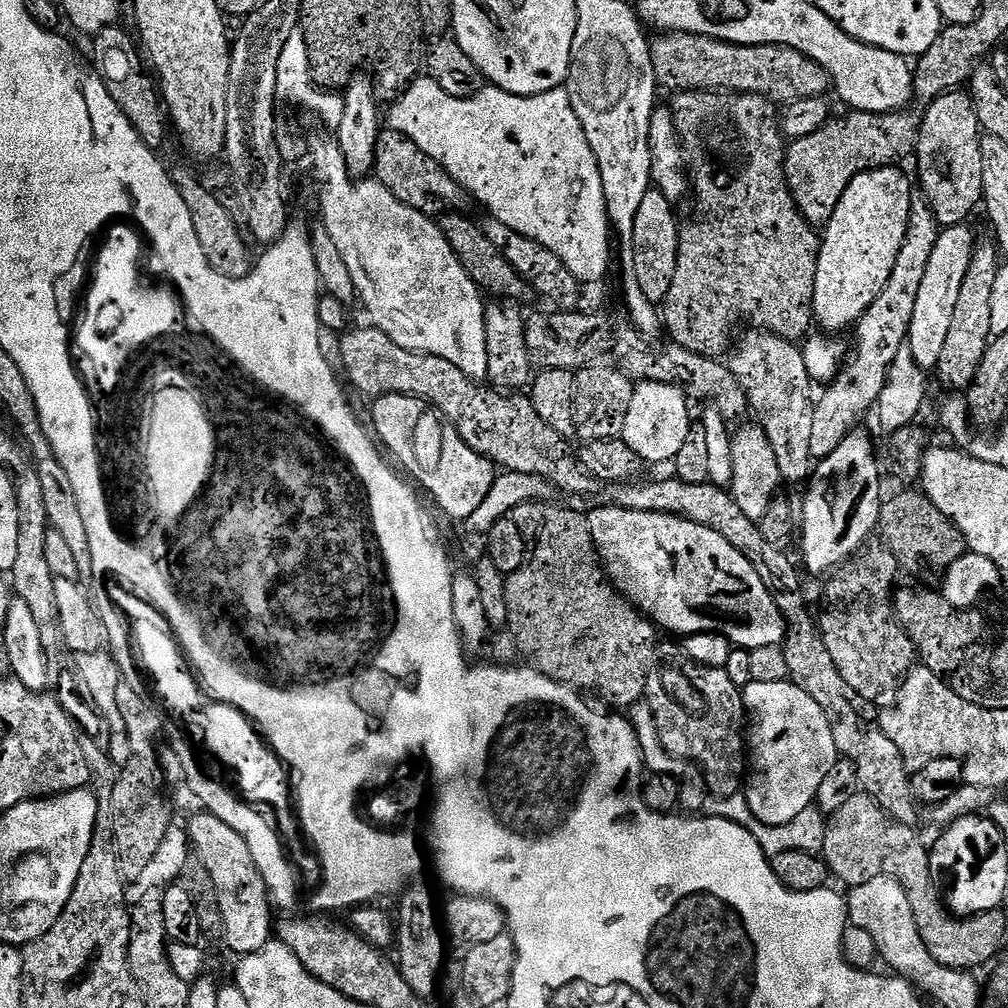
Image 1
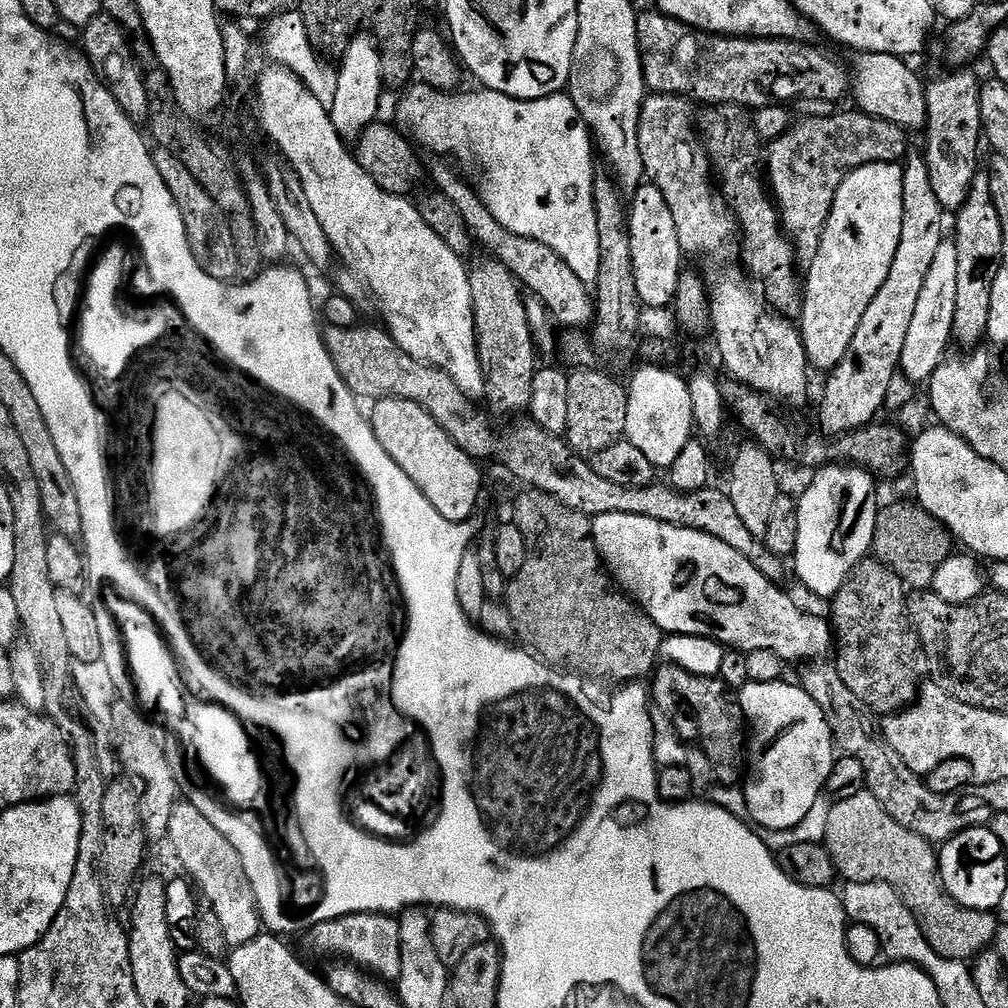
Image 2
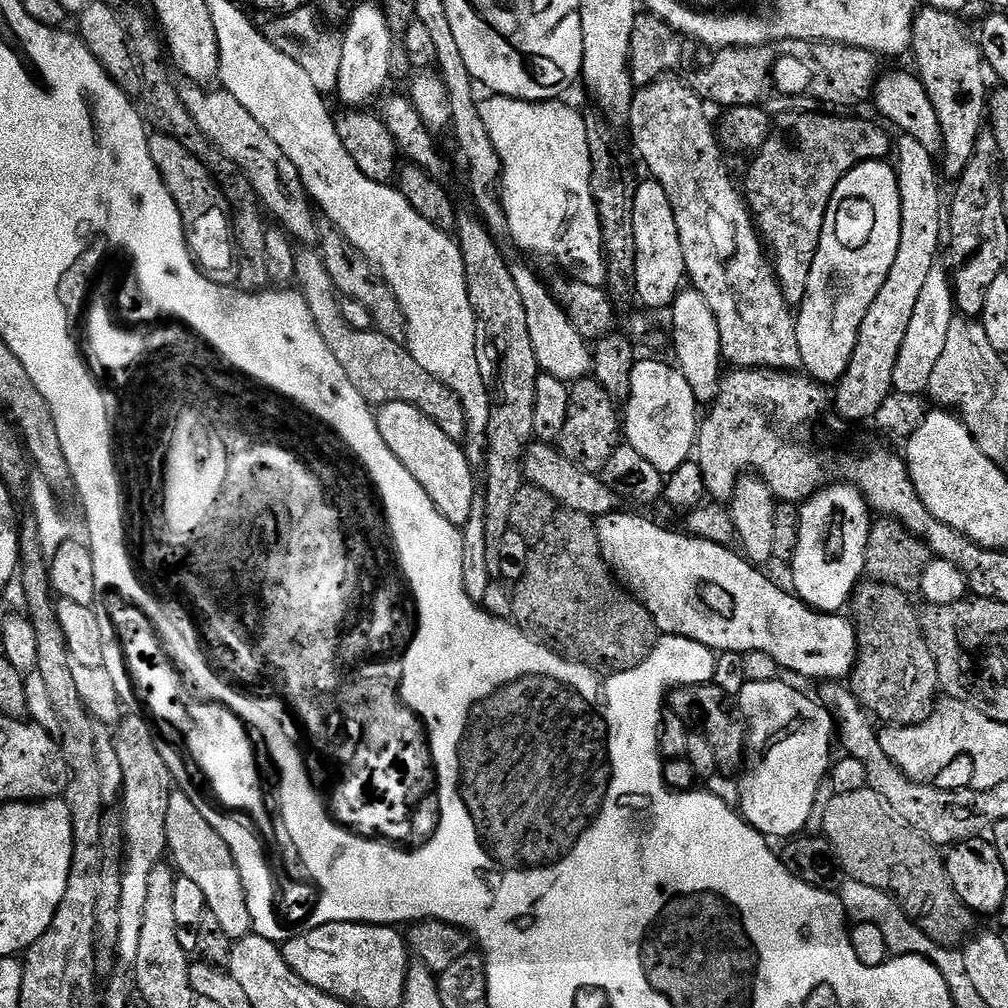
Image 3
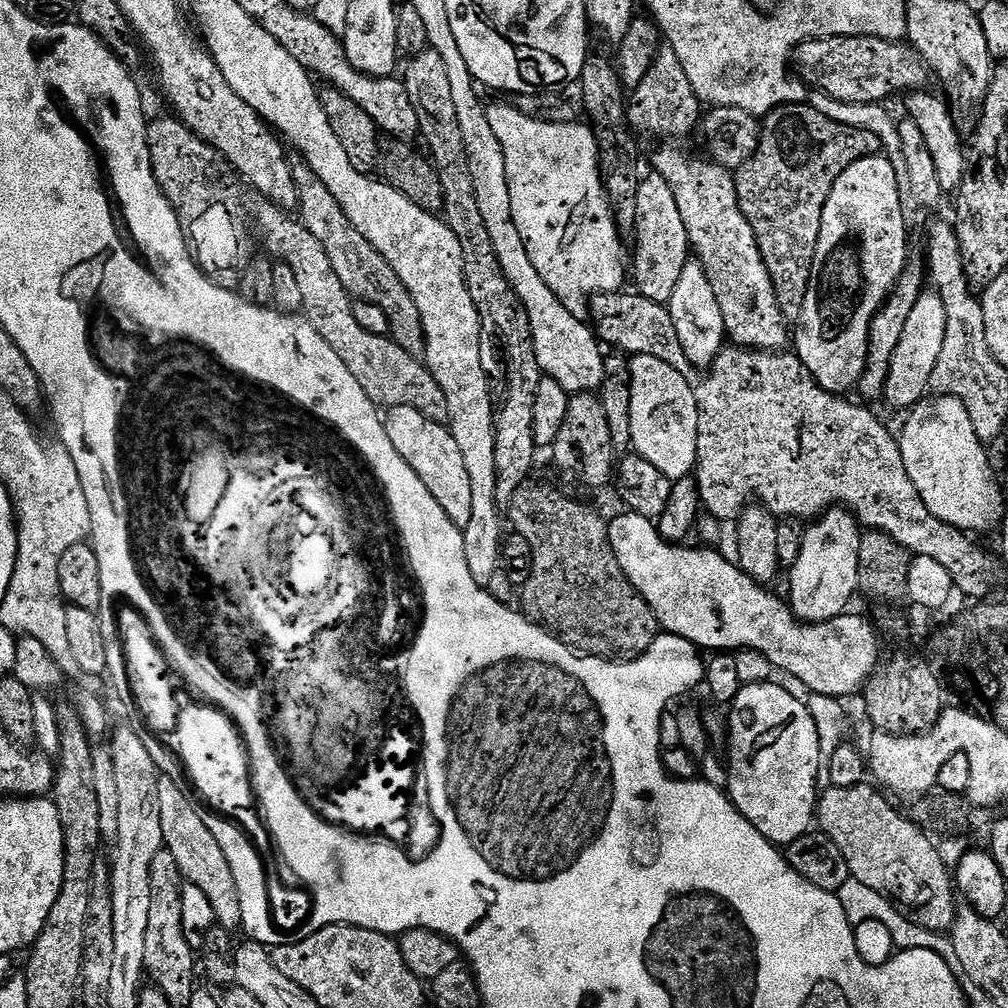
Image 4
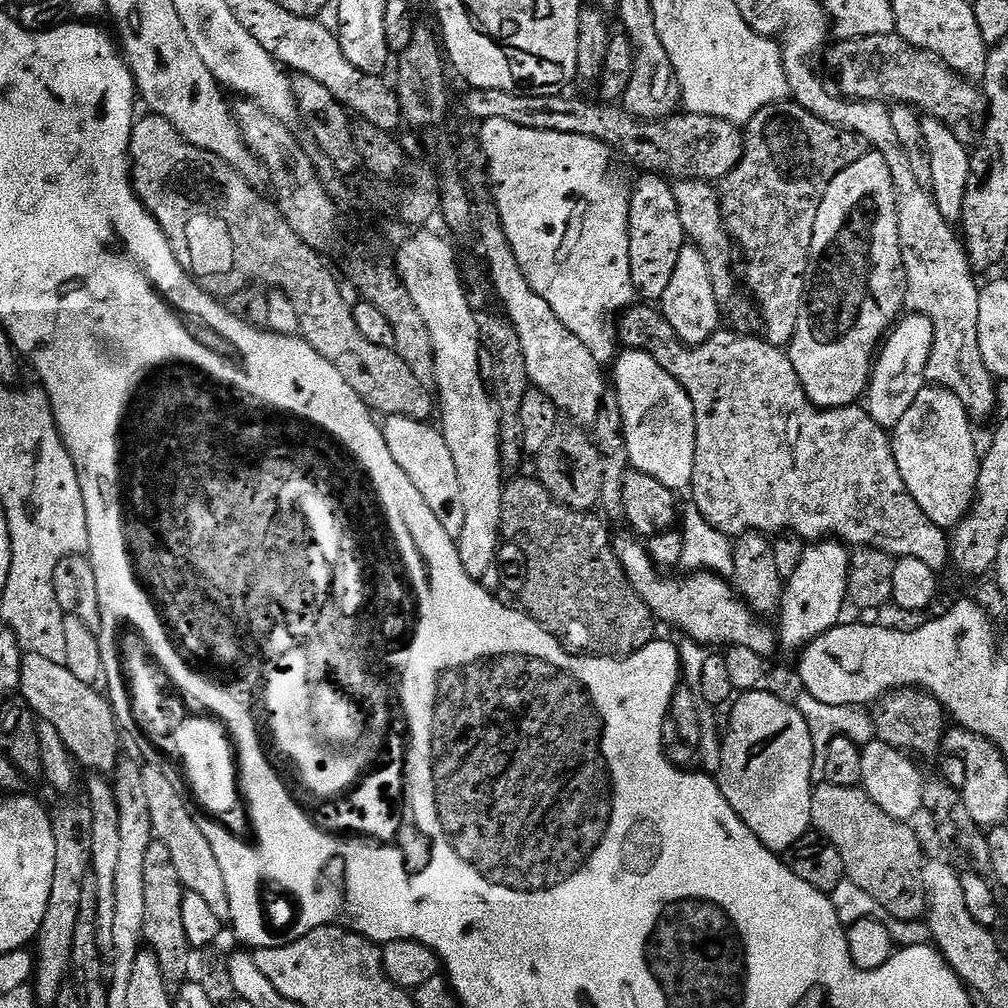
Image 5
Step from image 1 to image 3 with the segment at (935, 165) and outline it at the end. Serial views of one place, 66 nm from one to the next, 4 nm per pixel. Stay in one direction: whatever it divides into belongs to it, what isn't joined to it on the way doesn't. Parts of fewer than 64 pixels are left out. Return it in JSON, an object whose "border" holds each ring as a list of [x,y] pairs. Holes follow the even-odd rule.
{"border":[[[924,6],[912,23],[911,51],[916,52],[919,78],[926,86],[926,94],[930,94],[930,102],[934,102],[934,114],[938,114],[944,143],[942,172],[951,178],[964,173],[974,154],[976,140],[986,124],[990,95],[990,88],[984,85],[986,72],[982,67],[979,43],[968,37],[968,28],[960,19],[955,12]]]}

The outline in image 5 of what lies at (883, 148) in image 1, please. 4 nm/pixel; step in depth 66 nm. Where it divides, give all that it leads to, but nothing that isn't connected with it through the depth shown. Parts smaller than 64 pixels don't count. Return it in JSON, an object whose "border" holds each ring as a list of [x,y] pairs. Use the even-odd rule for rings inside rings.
{"border":[[[780,100],[777,104],[768,104],[758,114],[754,114],[744,132],[744,153],[734,170],[726,174],[718,184],[720,209],[728,235],[744,251],[748,259],[748,269],[744,276],[748,279],[751,299],[758,309],[758,316],[764,319],[763,335],[777,346],[792,343],[794,330],[802,323],[802,309],[806,304],[806,277],[808,259],[812,253],[814,222],[818,218],[818,206],[822,198],[842,170],[870,151],[866,138],[857,132],[849,132],[839,124],[822,122],[810,110],[806,110],[795,100]]]}

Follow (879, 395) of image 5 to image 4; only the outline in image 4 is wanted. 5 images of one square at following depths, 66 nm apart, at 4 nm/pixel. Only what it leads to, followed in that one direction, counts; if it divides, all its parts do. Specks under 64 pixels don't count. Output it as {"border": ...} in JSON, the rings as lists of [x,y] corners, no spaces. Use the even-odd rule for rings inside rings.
{"border":[[[924,290],[920,293],[918,302],[914,302],[914,311],[906,322],[906,328],[902,330],[902,336],[898,338],[898,346],[894,350],[888,362],[888,374],[884,378],[883,403],[888,403],[892,408],[904,408],[911,410],[919,400],[923,400],[929,391],[928,383],[930,374],[934,368],[934,362],[938,360],[938,353],[942,350],[942,338],[945,337],[946,310],[942,306],[942,300],[934,290]]]}

